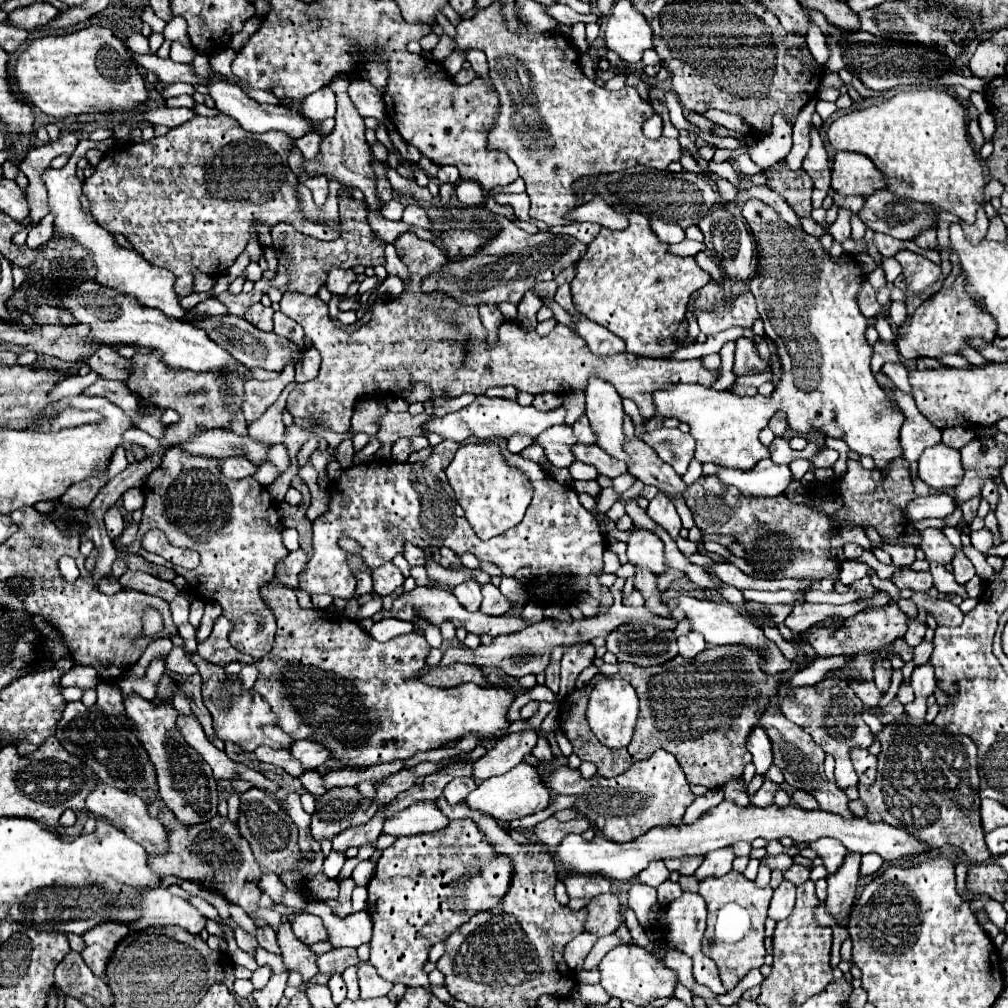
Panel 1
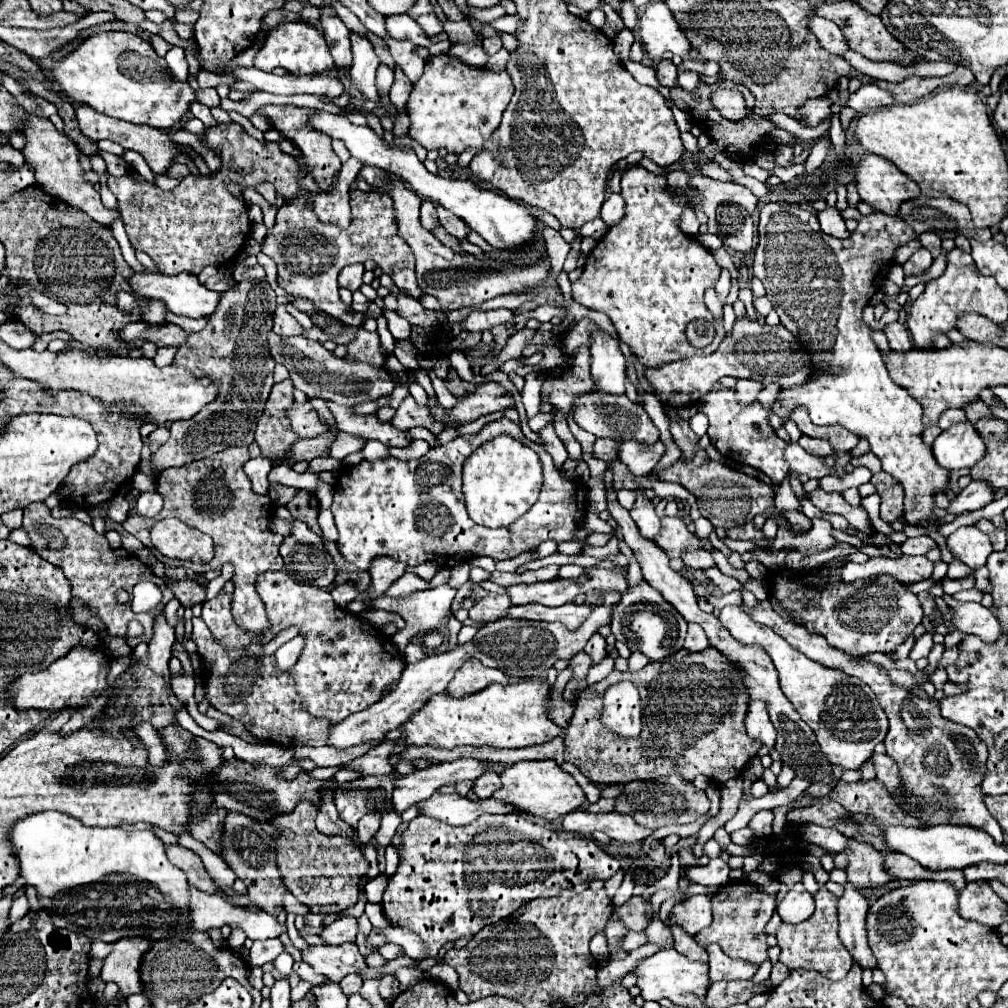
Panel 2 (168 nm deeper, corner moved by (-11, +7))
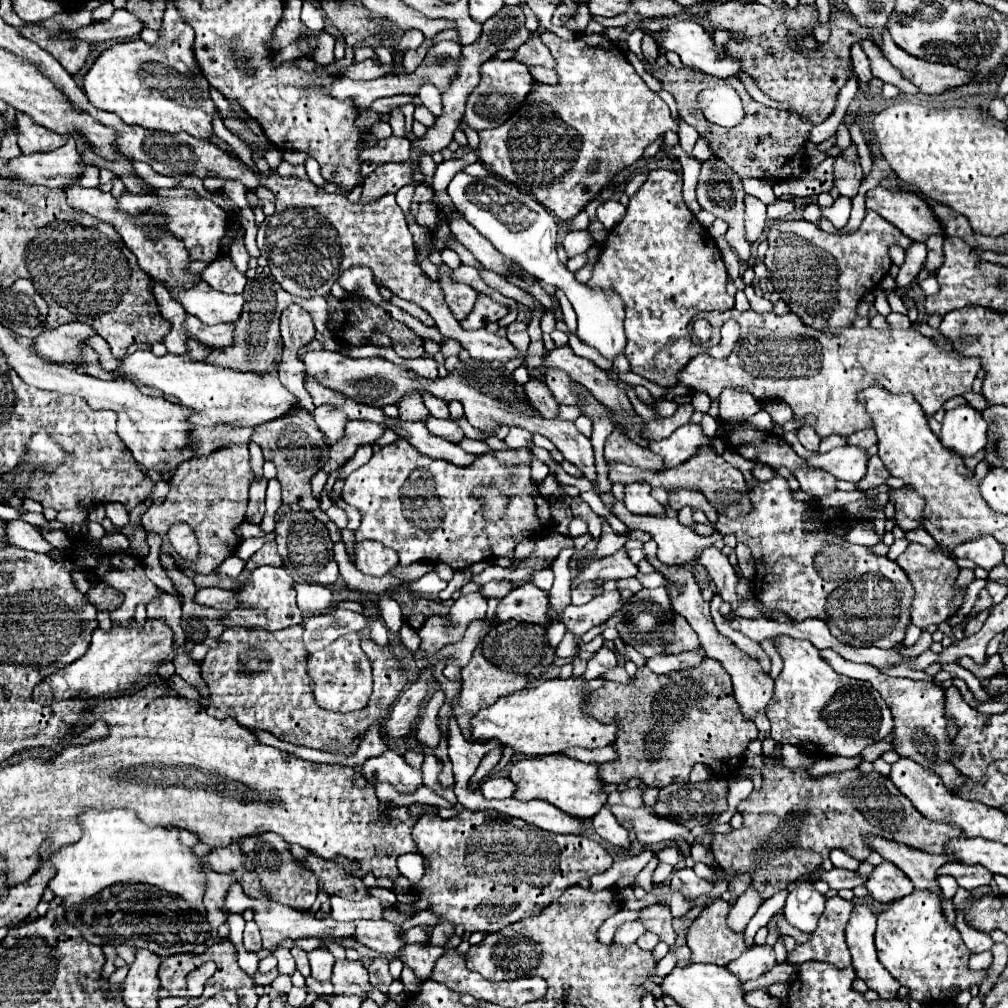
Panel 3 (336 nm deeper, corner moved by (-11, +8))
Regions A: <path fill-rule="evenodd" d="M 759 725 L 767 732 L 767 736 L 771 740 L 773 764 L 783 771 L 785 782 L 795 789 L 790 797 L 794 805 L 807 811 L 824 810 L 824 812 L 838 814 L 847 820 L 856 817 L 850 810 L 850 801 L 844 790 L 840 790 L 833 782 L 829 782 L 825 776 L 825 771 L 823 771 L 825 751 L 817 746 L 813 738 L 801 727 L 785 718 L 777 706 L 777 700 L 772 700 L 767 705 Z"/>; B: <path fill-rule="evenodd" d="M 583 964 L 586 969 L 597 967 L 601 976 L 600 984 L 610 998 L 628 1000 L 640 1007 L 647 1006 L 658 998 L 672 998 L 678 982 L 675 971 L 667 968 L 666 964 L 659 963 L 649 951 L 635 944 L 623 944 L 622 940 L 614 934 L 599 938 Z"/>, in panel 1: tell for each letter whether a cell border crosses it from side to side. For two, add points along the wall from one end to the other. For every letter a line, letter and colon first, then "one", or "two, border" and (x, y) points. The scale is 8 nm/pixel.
A: two, border (795, 789), (808, 791), (814, 797), (819, 808)
B: two, border (622, 943), (615, 945), (596, 964), (597, 966)

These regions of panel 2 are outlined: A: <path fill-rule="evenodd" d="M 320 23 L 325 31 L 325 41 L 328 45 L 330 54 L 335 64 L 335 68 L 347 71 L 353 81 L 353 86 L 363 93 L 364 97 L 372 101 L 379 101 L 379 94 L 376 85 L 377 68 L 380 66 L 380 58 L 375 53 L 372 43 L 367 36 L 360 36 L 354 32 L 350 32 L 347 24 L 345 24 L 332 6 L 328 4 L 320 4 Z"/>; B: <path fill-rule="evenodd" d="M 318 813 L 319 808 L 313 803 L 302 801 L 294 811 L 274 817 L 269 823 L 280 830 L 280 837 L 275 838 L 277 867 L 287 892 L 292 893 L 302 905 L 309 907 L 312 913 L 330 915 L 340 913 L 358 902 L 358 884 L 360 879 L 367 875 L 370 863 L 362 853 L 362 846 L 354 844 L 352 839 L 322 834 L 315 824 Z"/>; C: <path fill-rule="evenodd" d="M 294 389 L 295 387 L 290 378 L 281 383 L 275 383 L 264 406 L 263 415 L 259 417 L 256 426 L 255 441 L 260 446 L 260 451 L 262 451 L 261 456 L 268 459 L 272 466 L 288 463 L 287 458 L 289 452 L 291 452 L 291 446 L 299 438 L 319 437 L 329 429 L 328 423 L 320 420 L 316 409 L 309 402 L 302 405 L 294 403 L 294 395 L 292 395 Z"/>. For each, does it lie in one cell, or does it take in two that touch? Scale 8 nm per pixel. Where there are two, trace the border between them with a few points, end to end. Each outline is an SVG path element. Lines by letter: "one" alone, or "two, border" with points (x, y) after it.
A: two, border (351, 32), (349, 38), (352, 62), (346, 69)
B: one
C: two, border (294, 403), (286, 413), (286, 416), (290, 427), (299, 437)

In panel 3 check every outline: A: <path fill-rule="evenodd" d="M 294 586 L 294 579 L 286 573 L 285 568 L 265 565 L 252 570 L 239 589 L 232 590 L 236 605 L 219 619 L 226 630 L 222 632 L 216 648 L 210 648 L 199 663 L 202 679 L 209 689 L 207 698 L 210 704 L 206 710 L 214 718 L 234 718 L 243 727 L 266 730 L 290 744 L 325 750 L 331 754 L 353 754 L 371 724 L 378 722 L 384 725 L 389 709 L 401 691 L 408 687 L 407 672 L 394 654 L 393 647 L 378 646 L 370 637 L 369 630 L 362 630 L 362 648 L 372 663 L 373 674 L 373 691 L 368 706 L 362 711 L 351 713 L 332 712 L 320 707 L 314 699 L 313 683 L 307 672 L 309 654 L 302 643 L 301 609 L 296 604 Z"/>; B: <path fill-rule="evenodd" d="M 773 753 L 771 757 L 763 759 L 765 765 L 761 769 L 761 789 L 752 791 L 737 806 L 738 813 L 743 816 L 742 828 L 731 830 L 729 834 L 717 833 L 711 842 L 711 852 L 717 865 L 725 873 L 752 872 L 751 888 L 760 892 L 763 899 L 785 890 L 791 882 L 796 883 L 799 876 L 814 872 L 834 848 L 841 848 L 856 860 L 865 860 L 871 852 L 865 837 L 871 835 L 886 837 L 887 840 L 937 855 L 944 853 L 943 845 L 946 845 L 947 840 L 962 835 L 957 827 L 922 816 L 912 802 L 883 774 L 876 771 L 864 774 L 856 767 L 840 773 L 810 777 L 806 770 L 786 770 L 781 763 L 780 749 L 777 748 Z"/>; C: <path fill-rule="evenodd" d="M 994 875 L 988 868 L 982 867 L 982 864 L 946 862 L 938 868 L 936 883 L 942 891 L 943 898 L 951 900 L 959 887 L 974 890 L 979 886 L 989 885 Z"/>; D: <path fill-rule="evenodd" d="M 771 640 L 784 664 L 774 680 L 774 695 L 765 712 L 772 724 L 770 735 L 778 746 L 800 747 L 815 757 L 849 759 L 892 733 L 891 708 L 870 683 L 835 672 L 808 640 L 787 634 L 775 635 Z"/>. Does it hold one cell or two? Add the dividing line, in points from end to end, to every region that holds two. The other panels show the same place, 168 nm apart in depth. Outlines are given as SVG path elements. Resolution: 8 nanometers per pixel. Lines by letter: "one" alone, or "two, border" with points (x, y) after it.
A: two, border (300, 624), (292, 624), (277, 630), (247, 629), (239, 626), (226, 629)
B: one
C: two, border (937, 875), (949, 874), (955, 880), (958, 887)
D: one

